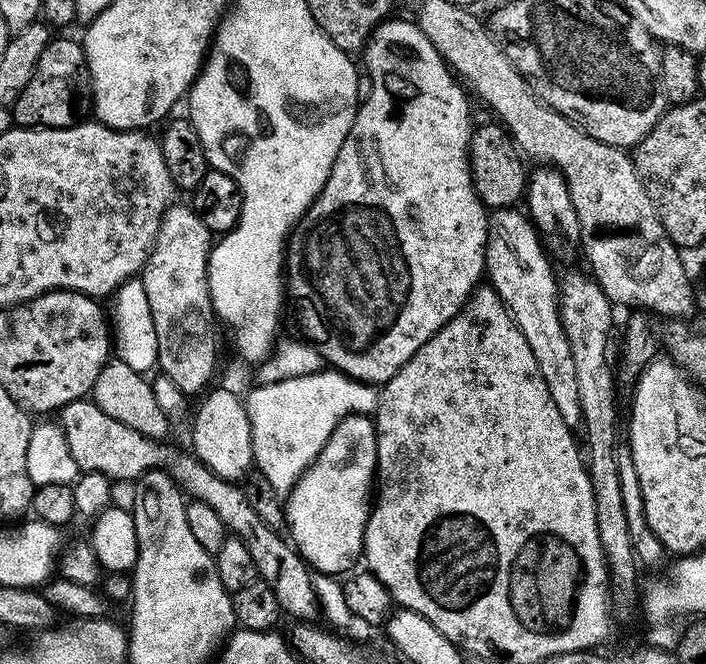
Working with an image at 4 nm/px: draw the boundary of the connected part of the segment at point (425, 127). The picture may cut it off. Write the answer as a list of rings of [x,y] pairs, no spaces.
[[[386,19],[377,26],[372,32],[372,39],[363,49],[362,57],[368,67],[365,68],[366,74],[372,80],[370,98],[363,100],[357,107],[354,122],[342,142],[342,150],[338,150],[338,158],[334,158],[326,186],[322,186],[286,241],[286,296],[291,307],[293,304],[300,315],[300,328],[305,332],[303,335],[315,345],[335,371],[373,386],[383,386],[390,378],[394,378],[401,366],[410,362],[412,355],[438,329],[446,326],[450,318],[464,309],[468,297],[476,291],[485,275],[484,255],[488,241],[489,213],[474,190],[472,167],[468,164],[468,143],[474,127],[472,112],[468,109],[469,93],[462,87],[451,67],[444,63],[430,38],[422,34],[419,26],[411,19],[396,19]]]

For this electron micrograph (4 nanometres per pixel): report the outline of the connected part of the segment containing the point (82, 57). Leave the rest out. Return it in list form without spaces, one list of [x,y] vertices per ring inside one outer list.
[[[64,34],[57,36],[57,40],[49,39],[38,66],[34,66],[34,74],[30,74],[30,82],[26,82],[26,90],[18,94],[10,109],[13,121],[21,128],[69,128],[93,111],[92,75],[83,43],[79,39],[67,40]]]

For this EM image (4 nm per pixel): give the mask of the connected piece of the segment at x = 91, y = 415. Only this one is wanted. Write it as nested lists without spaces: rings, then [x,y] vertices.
[[[91,398],[75,400],[61,408],[58,423],[81,473],[101,472],[112,482],[135,482],[142,473],[149,472],[152,468],[163,468],[169,472],[172,479],[179,484],[181,492],[191,499],[206,502],[206,506],[211,506],[218,513],[218,518],[222,518],[225,529],[245,543],[246,550],[250,550],[250,558],[254,558],[257,577],[265,580],[270,590],[274,590],[281,613],[288,615],[289,612],[293,616],[291,619],[296,622],[316,620],[314,618],[320,611],[313,571],[277,529],[266,526],[266,522],[262,522],[262,518],[254,514],[250,502],[246,502],[244,497],[244,488],[239,483],[219,477],[200,458],[187,451],[175,452],[174,449],[167,448],[167,443],[151,440],[138,430],[130,430],[130,426],[122,426],[122,422],[102,414],[102,410]]]

